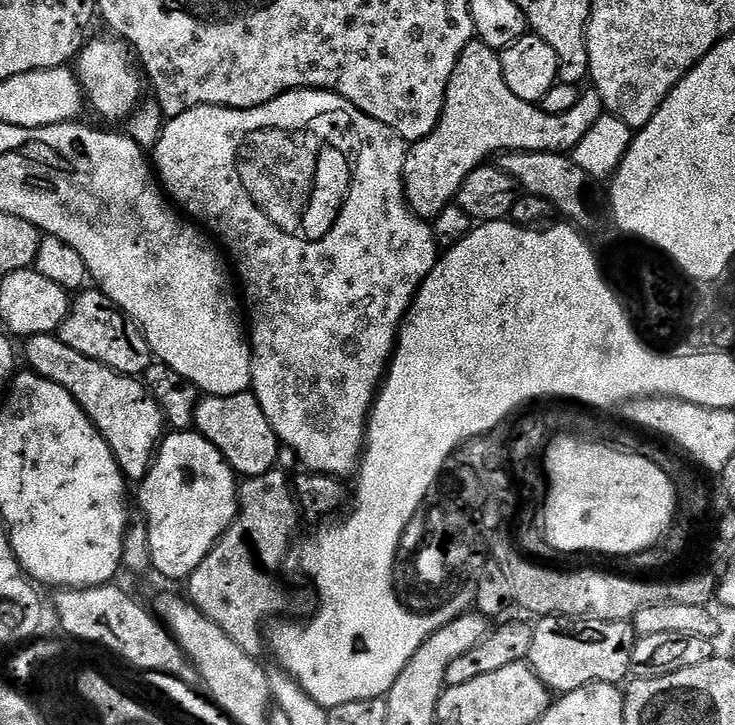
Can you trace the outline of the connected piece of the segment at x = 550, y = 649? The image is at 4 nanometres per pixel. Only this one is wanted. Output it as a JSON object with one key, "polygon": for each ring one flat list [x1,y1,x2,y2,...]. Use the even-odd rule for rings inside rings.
{"polygon":[[545,616,535,621,527,663,531,664,540,681,556,694,573,692,587,684,619,685,620,679,631,673,632,655,637,639,631,623,622,620,578,620]]}

